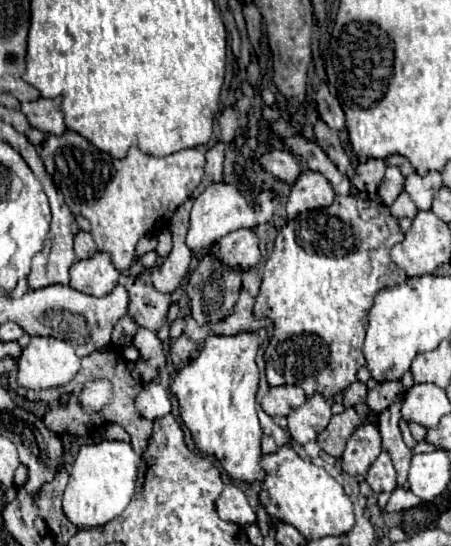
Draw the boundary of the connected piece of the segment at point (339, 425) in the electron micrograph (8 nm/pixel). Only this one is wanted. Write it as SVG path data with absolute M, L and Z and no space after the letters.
M346 408L342 414L334 414L330 424L326 426L324 432L318 434L316 442L318 446L334 456L334 458L340 458L344 448L346 448L346 442L348 438L352 436L352 432L362 426L362 424L368 424L368 422L378 422L378 414L376 412L368 412L368 414L358 414L354 408Z

